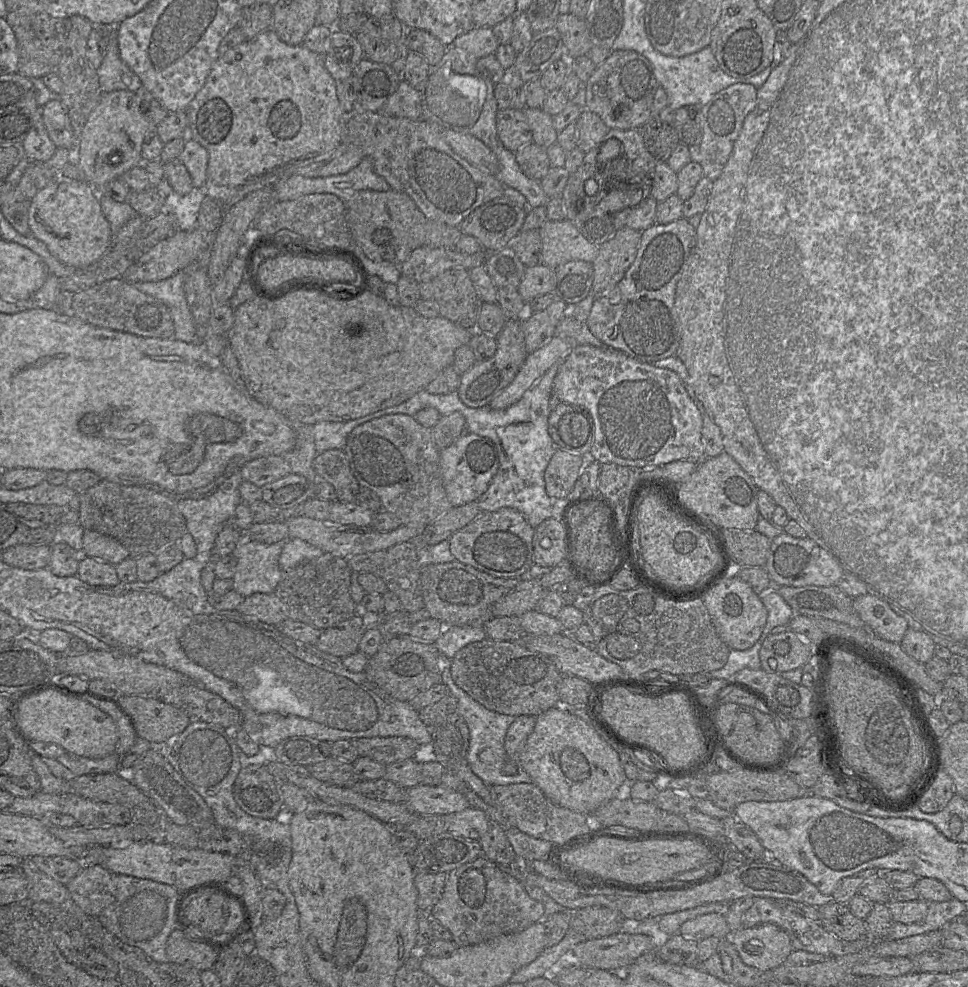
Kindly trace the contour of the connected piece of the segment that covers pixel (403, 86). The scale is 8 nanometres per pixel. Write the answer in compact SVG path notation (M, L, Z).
M402 79L396 91L383 105L381 112L389 116L411 120L422 119L419 91Z

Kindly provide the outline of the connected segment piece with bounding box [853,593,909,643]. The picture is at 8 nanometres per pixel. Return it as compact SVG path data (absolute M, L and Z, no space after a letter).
M868 593L853 598L853 608L864 626L884 640L900 643L909 628L889 604Z

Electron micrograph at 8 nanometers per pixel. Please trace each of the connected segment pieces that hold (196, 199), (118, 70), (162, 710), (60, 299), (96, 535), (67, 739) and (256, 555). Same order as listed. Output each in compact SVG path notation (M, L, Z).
M205 185L195 189L191 194L181 195L175 191L165 199L164 211L170 213L175 220L175 228L190 231L197 227L197 217L200 205L205 196L218 198L227 208L227 199L231 196L232 189Z
M116 26L112 29L102 64L97 69L97 75L103 93L117 90L136 92L142 86L140 78L120 57Z
M153 696L117 697L134 724L136 738L143 738L152 745L160 745L170 737L182 733L193 721L183 710Z
M50 273L43 286L28 300L27 307L69 314L73 294L65 292L60 287L59 277Z
M84 530L82 554L116 565L130 557L118 540L93 530Z
M45 689L19 699L13 708L13 720L35 742L54 743L80 757L104 758L115 751L118 741L117 727L110 716L82 699L55 689Z
M241 539L232 552L238 560L232 578L233 590L244 598L255 593L274 593L285 574L279 567L283 544Z

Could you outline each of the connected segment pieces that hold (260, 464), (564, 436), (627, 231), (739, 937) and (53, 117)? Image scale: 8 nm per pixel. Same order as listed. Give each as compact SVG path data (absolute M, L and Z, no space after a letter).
M263 456L245 463L240 473L244 481L263 487L291 473L289 463L283 456Z
M559 402L550 411L548 433L556 449L588 457L594 438L594 421L587 409Z
M627 226L598 246L593 267L592 293L595 299L610 292L633 263L641 240L641 232Z
M760 924L731 932L730 941L742 962L761 971L779 967L792 953L790 938L774 924Z
M59 98L42 107L42 118L48 135L57 148L74 149L76 136Z

